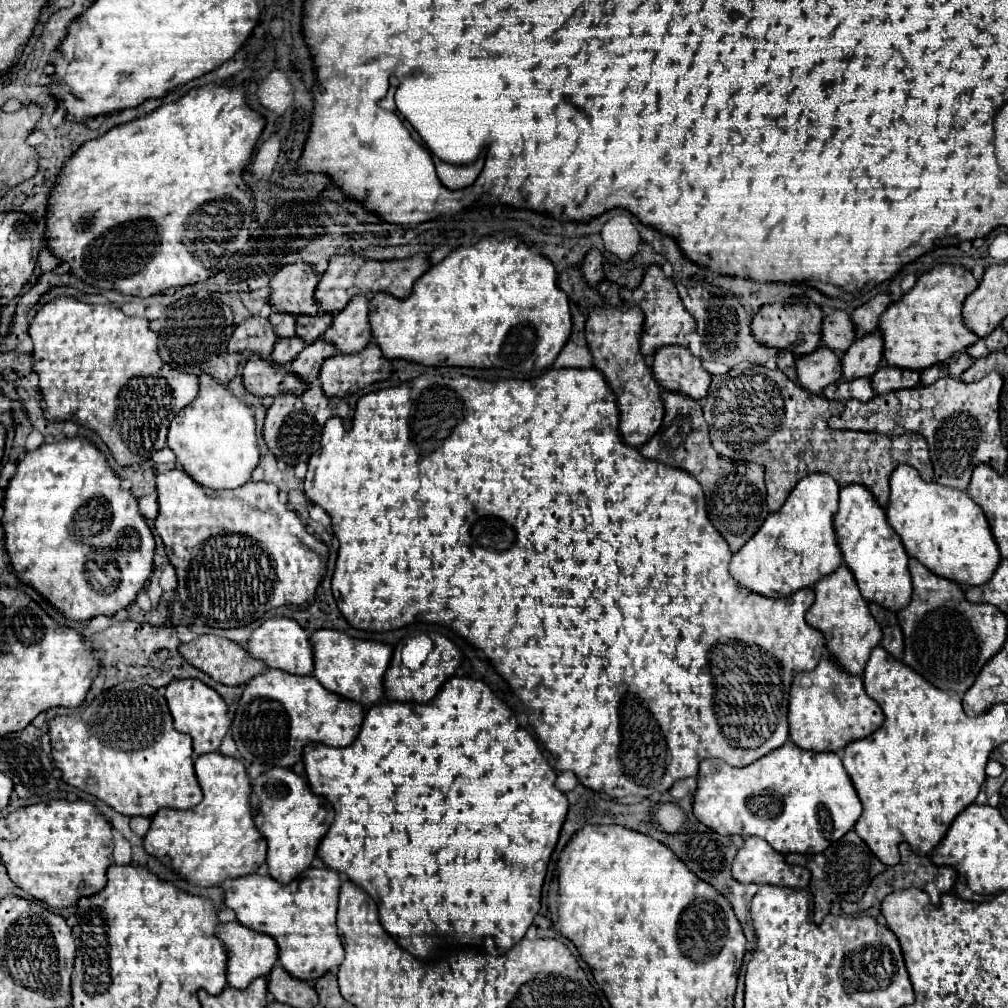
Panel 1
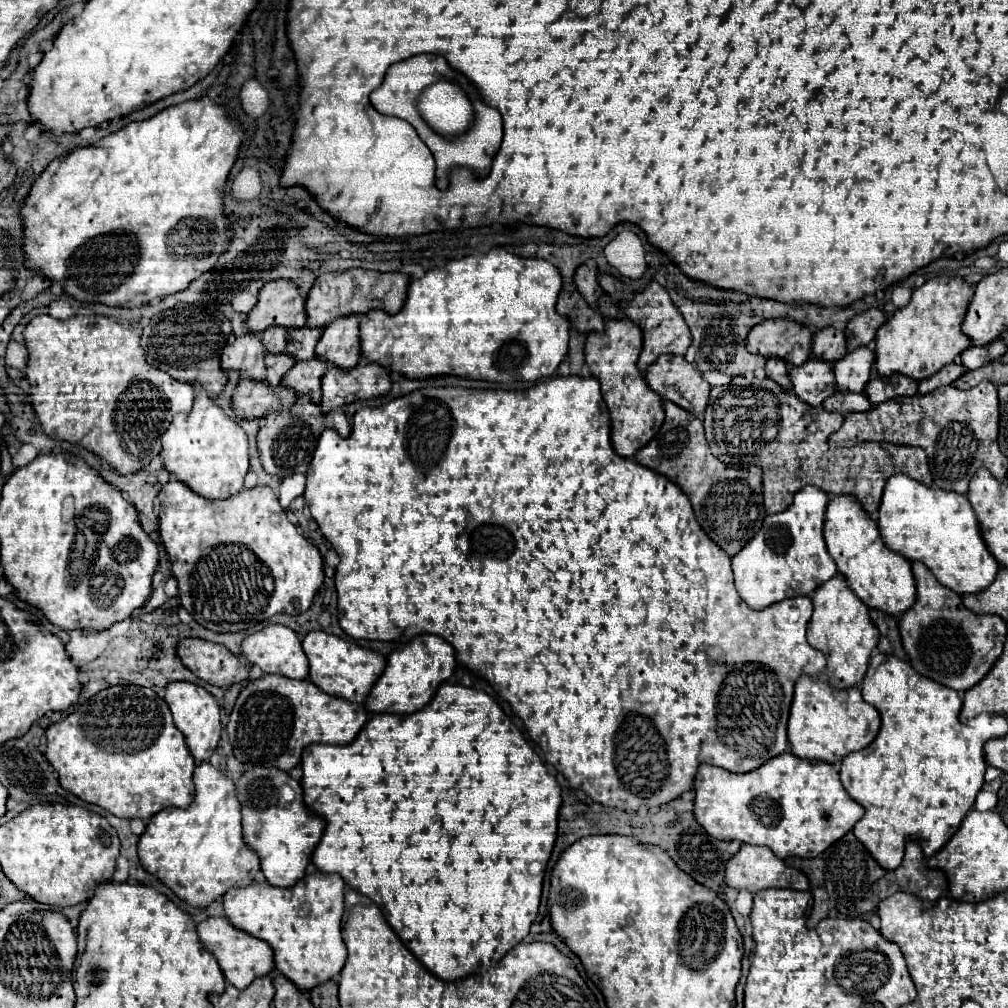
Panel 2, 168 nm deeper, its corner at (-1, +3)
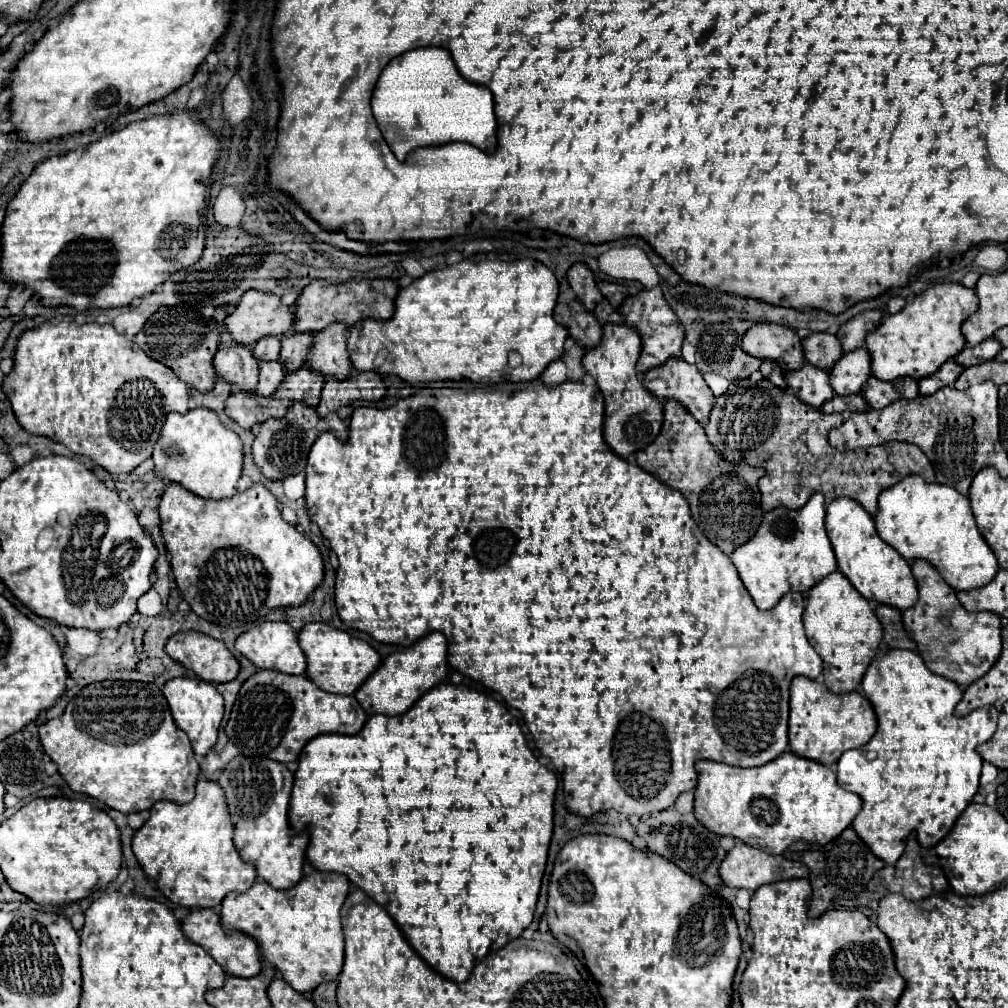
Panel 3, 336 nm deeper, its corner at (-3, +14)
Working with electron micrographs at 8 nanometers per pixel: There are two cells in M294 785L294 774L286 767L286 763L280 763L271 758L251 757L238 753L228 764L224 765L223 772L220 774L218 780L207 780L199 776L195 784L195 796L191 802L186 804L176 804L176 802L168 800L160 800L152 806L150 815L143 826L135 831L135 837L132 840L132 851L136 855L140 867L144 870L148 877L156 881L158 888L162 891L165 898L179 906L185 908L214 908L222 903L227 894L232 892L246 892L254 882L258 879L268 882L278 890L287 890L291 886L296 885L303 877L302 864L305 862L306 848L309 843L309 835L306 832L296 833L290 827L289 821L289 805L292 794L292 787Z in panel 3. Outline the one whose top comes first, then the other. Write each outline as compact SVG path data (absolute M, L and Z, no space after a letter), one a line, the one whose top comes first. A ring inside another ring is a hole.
M238 753L224 765L217 781L224 789L235 827L233 842L241 858L252 862L258 879L278 890L287 890L296 885L303 877L302 864L305 862L309 835L306 832L296 833L290 827L288 812L294 785L293 772L286 767L286 763Z
M199 776L193 800L186 804L176 804L168 800L156 802L143 826L135 831L131 845L140 867L148 877L156 881L165 898L189 909L214 908L222 903L227 894L246 892L258 881L256 867L252 862L241 858L233 842L234 832L235 827L230 817L224 789L221 789L218 781Z

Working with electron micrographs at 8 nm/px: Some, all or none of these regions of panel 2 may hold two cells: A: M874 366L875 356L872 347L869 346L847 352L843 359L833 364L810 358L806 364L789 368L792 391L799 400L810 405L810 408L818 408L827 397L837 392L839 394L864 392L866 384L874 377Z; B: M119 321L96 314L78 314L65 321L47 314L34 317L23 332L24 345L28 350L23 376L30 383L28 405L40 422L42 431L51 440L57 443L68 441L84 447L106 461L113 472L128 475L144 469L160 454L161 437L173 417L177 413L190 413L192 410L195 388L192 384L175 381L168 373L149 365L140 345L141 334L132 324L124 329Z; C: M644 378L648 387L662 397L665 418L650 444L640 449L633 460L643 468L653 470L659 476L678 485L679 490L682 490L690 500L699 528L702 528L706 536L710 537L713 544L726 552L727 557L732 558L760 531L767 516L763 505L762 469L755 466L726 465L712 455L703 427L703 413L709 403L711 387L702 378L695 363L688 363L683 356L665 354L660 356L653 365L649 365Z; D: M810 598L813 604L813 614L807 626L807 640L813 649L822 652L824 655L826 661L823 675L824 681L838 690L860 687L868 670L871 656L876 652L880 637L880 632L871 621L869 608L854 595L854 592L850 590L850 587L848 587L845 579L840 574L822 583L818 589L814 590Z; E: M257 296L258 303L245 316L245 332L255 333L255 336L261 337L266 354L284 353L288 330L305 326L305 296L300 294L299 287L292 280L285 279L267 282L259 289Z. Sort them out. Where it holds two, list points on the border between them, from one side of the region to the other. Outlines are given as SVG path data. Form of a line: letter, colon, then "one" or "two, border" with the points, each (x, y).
A: two, border (833, 364), (832, 372), (837, 391)
B: one
C: two, border (663, 400), (671, 400), (702, 420)
D: one
E: two, border (287, 331), (283, 327), (271, 327), (258, 335)

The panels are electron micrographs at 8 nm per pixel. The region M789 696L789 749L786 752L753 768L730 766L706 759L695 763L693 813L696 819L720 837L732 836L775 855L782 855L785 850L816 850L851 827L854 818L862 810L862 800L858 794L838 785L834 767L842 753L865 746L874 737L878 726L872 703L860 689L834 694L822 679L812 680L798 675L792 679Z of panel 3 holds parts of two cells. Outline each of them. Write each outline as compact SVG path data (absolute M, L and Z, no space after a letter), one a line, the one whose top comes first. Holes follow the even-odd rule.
M795 676L789 690L789 750L809 760L816 760L835 767L842 753L865 746L877 731L878 719L874 713L872 703L864 696L860 689L843 694L834 694L828 690L822 679L810 679L807 676Z
M789 749L753 768L697 760L695 773L693 813L696 819L720 837L732 836L770 854L821 848L851 827L862 810L858 794L838 785L833 767L797 756Z

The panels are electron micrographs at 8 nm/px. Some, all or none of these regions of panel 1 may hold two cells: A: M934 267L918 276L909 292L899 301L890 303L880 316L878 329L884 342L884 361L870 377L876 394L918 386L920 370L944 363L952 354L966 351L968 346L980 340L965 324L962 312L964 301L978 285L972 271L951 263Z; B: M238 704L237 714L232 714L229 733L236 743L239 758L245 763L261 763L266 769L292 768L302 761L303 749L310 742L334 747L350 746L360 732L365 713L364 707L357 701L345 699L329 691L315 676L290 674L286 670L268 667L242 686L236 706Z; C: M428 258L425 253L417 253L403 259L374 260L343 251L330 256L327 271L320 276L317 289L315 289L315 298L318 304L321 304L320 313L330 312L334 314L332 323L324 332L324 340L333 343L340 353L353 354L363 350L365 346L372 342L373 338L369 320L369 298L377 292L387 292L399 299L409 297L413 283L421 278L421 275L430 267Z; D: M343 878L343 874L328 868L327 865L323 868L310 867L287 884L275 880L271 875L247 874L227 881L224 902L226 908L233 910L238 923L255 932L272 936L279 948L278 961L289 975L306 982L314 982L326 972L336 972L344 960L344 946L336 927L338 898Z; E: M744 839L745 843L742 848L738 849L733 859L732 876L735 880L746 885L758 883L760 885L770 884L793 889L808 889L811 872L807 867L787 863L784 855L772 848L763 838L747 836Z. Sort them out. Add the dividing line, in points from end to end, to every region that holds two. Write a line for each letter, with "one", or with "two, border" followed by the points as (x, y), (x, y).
A: two, border (883, 364), (916, 368), (919, 371)
B: one
C: two, border (368, 298), (362, 293), (357, 294), (334, 314)
D: one
E: one

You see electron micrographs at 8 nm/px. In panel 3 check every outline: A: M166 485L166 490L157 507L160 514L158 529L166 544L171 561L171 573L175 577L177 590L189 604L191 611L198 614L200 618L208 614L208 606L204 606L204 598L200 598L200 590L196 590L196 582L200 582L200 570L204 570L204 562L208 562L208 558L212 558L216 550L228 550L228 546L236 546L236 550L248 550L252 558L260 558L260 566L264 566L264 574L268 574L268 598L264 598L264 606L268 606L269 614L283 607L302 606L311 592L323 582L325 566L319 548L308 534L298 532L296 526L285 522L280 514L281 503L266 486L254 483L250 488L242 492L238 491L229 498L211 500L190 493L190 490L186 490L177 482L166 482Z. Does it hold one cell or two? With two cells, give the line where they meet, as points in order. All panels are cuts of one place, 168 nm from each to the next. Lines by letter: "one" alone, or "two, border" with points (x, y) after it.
A: one

